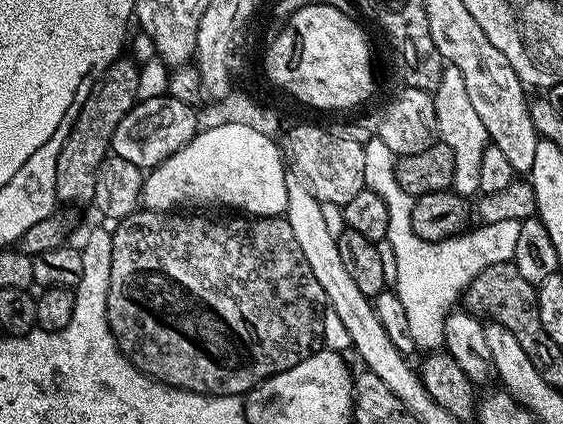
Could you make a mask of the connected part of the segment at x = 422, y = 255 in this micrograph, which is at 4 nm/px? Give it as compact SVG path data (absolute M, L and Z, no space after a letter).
M377 134L369 143L363 145L363 149L365 150L365 185L387 203L389 210L389 230L386 239L392 243L396 254L397 291L402 304L405 305L405 314L411 323L411 336L417 342L423 342L423 340L442 341L443 322L448 312L460 303L463 293L467 291L473 278L477 278L477 274L481 274L481 270L485 270L490 264L505 264L514 261L517 238L521 238L521 223L517 220L510 220L509 222L479 224L458 236L438 240L436 244L423 240L413 230L411 215L413 214L415 197L405 191L397 178L395 173L397 157L393 154L393 150L389 150L389 146L385 146L385 142L381 142L381 138Z

